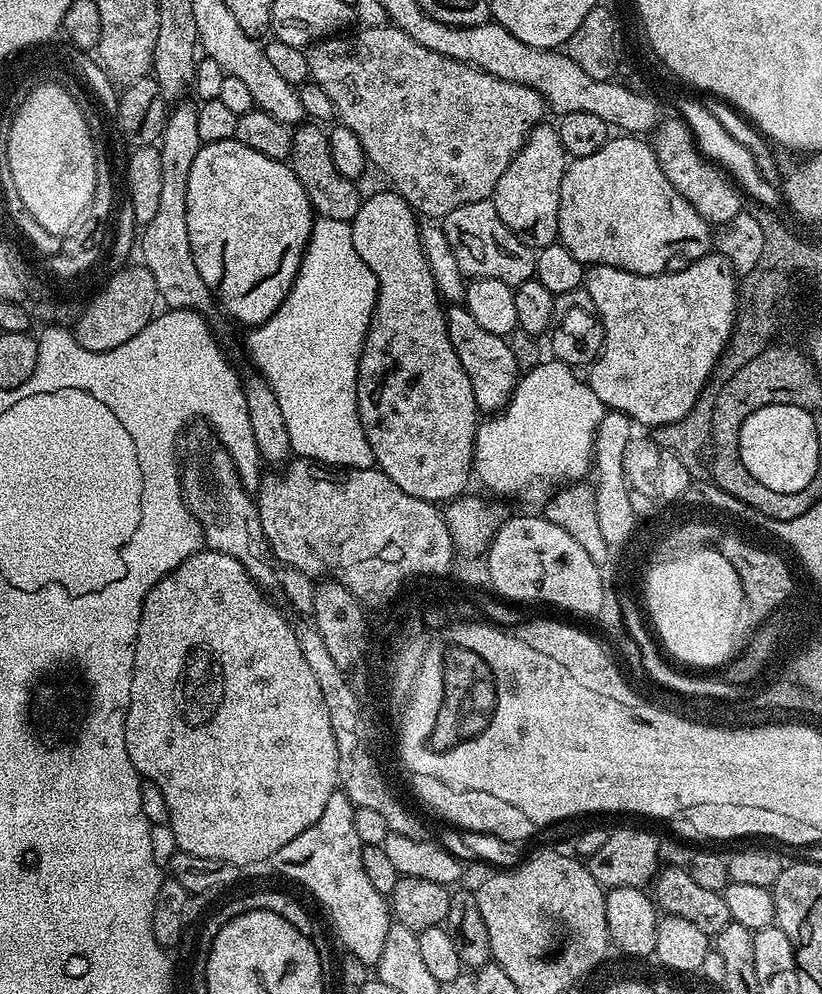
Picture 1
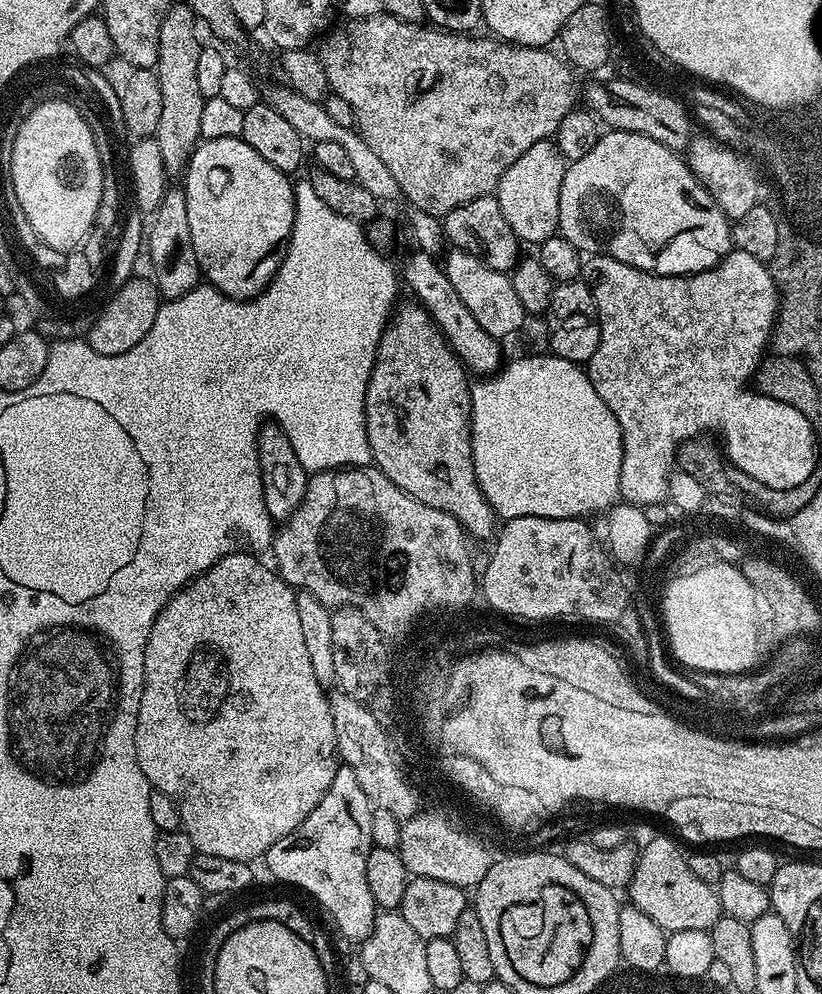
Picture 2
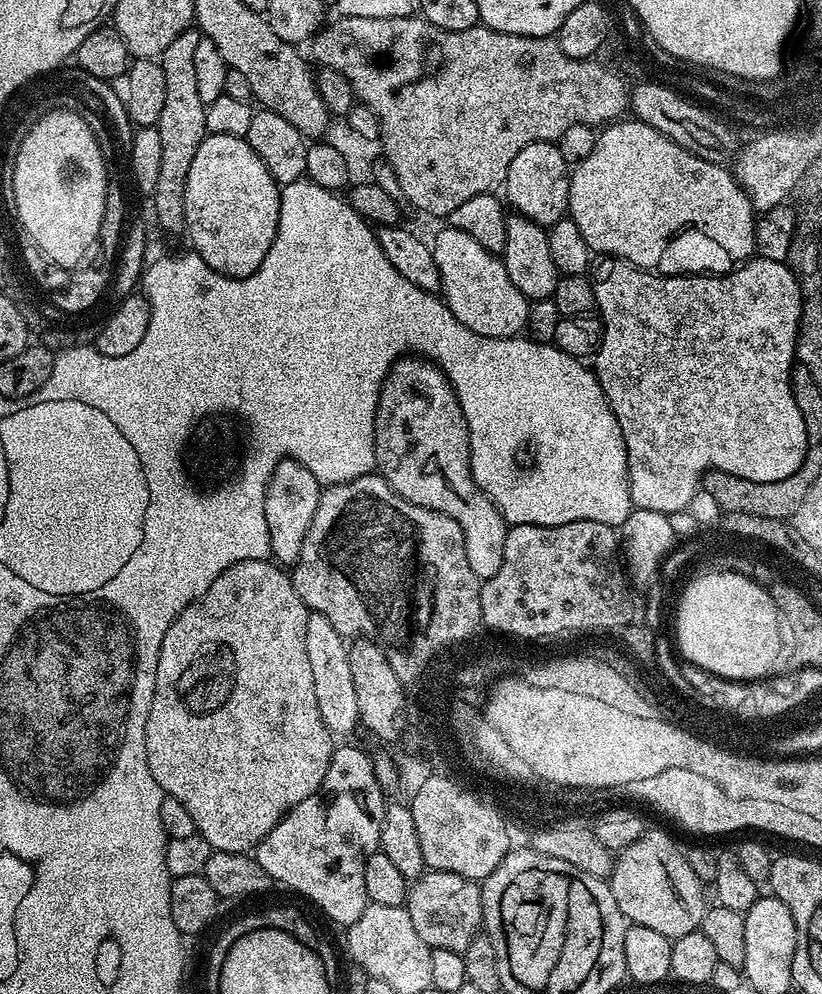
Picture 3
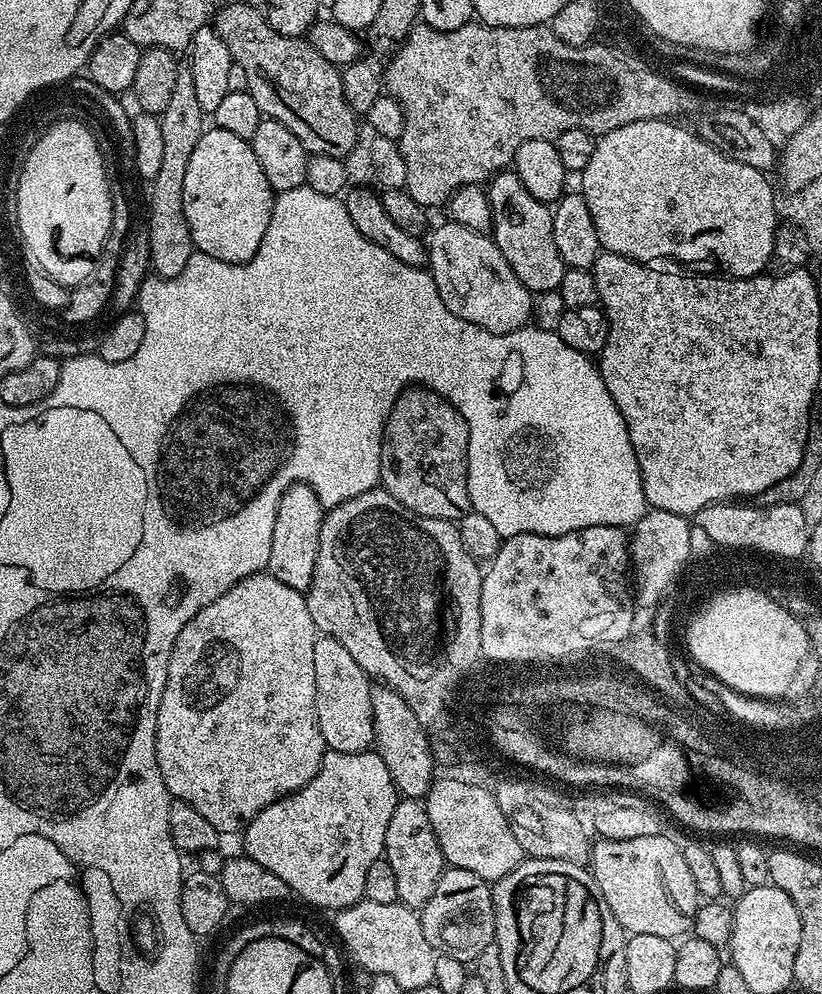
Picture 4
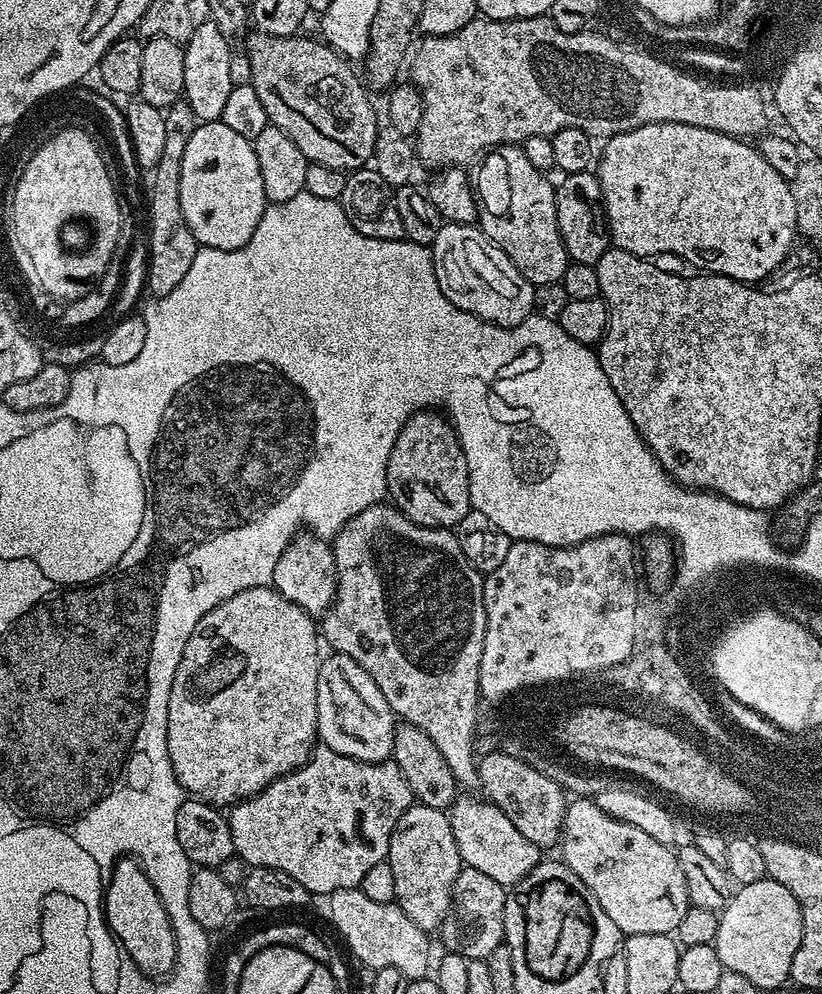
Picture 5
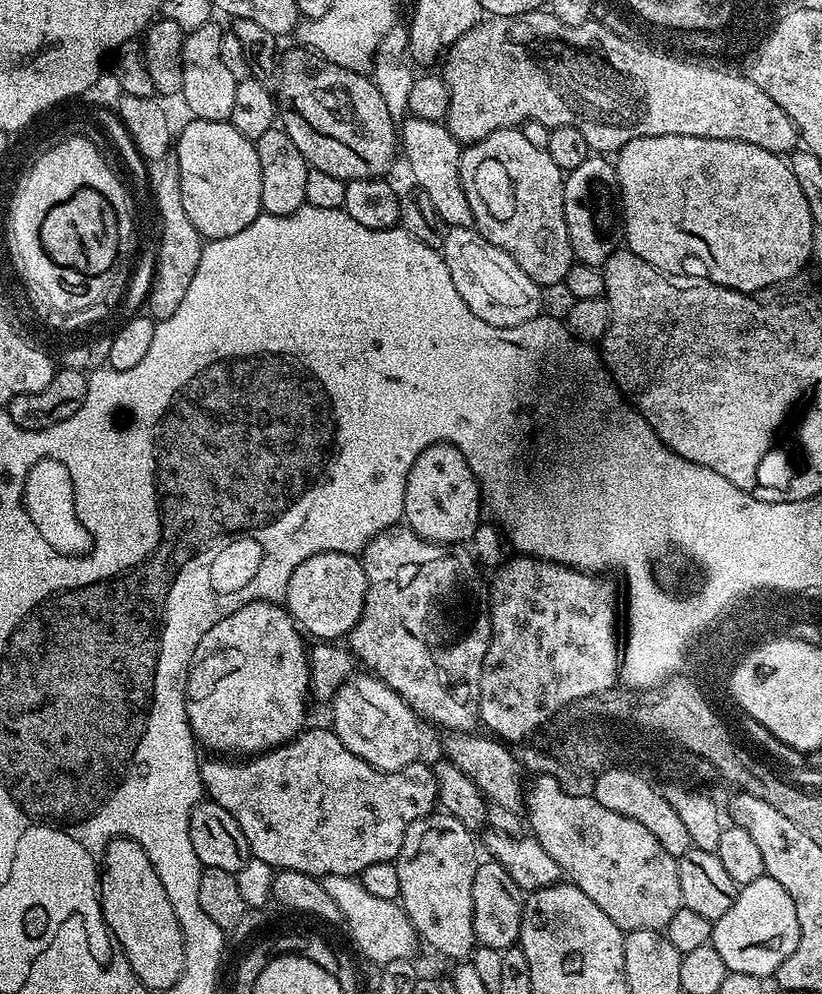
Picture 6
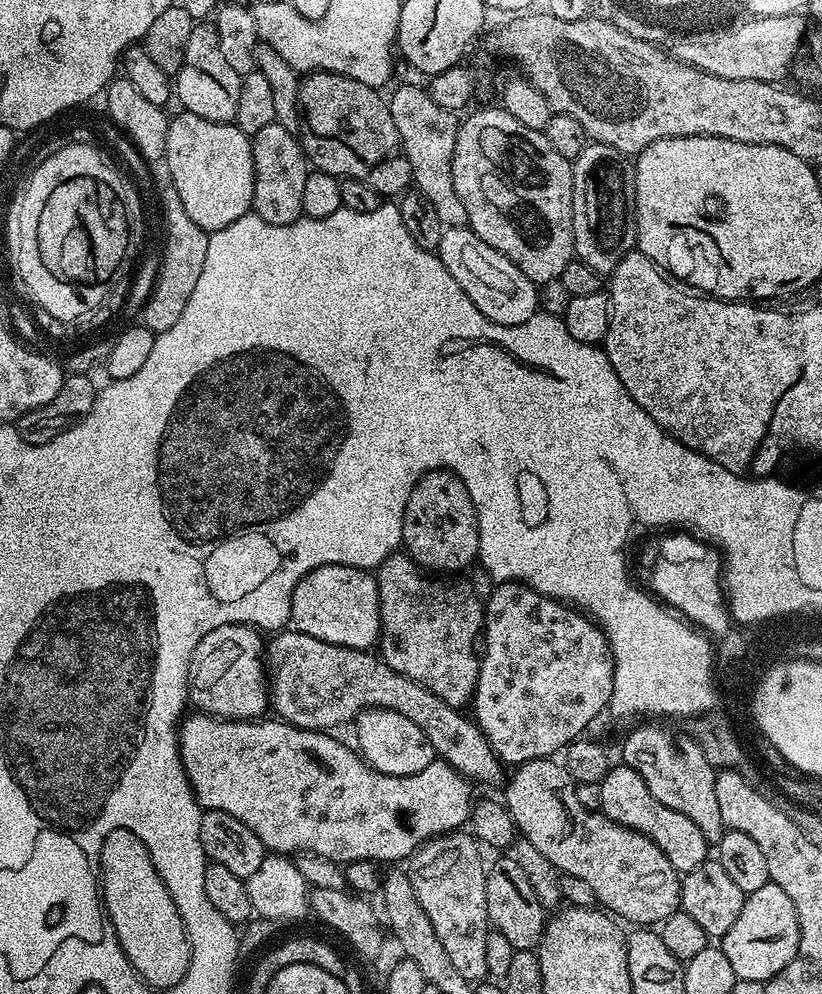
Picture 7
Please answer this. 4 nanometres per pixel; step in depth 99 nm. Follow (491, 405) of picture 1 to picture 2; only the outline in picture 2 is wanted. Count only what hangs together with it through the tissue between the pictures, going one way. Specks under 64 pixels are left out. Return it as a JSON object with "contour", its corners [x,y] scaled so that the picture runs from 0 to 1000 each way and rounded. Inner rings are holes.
{"contour":[[[510,252],[501,255],[491,262],[491,274],[489,270],[489,282],[496,285],[496,290],[502,294],[511,309],[517,310],[523,316],[526,323],[535,329],[540,341],[550,350],[550,354],[558,359],[564,368],[578,377],[600,377],[612,367],[609,343],[596,336],[577,321],[577,316],[567,309],[567,304],[552,292],[547,280],[543,280],[540,267],[532,259],[518,256]]]}

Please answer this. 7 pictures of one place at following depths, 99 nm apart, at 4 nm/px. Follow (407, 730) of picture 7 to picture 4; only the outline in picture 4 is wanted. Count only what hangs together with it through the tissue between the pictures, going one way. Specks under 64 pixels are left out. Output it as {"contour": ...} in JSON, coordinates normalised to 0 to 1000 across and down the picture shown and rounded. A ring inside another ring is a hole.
{"contour":[[[391,639],[382,646],[382,686],[384,687],[384,713],[387,730],[395,749],[405,757],[446,757],[454,752],[455,726],[450,698],[450,682],[426,662],[421,650],[406,642]]]}

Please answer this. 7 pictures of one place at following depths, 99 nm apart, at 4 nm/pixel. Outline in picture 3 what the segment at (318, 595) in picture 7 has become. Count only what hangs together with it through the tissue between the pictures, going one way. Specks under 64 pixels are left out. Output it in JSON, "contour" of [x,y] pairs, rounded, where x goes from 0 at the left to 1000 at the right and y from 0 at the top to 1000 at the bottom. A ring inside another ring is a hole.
{"contour":[[[347,461],[338,465],[338,469],[333,469],[321,504],[324,533],[328,533],[328,559],[335,566],[342,569],[359,568],[360,562],[367,557],[372,533],[377,533],[377,525],[382,525],[382,513],[387,513],[391,494],[389,484],[382,481],[382,477],[377,477],[371,467]]]}

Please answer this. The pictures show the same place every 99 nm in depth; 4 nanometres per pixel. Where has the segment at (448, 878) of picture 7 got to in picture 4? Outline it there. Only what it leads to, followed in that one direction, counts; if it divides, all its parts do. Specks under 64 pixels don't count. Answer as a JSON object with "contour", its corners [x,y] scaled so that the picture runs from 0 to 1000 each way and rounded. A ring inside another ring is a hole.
{"contour":[[[506,803],[483,804],[479,819],[474,819],[474,831],[470,831],[466,864],[474,867],[484,887],[484,906],[499,914],[510,915],[528,897],[533,883],[543,872],[540,860],[528,843],[523,823],[515,808]]]}

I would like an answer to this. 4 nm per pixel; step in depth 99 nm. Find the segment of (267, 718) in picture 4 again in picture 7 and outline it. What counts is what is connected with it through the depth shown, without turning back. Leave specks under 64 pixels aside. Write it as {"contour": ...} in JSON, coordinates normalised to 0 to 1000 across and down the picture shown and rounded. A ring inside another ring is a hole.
{"contour":[[[276,628],[255,634],[241,646],[229,671],[229,703],[235,713],[270,724],[309,724],[328,712],[328,685],[324,679],[324,644],[299,628]]]}

